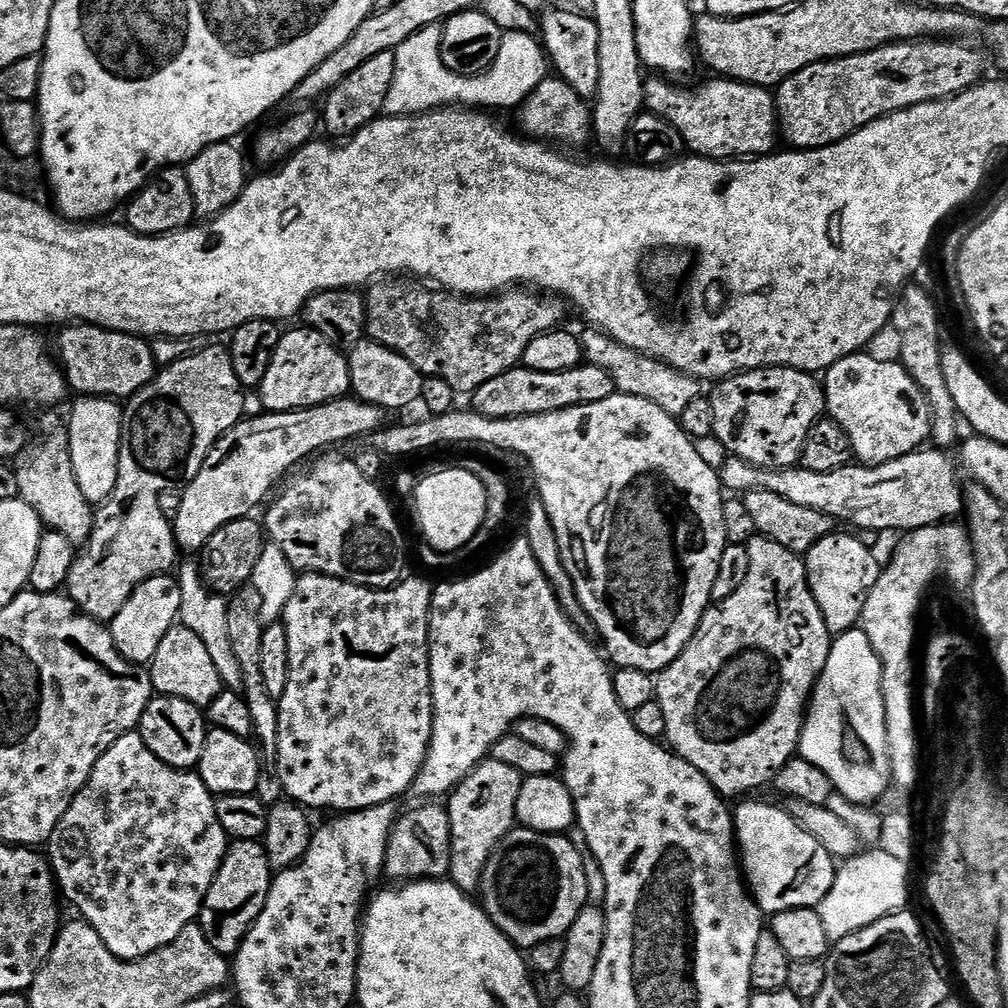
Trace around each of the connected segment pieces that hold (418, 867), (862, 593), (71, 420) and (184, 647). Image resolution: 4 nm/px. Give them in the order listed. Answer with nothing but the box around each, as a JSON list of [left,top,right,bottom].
[[384,802,450,882],[803,530,882,634],[66,396,124,506],[150,626,226,710]]

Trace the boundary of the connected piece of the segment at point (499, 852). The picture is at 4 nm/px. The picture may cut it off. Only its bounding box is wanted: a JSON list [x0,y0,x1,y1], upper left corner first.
[478,826,589,950]

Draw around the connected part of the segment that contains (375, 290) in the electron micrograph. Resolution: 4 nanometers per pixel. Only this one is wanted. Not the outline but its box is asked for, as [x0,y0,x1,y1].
[366,282,565,394]

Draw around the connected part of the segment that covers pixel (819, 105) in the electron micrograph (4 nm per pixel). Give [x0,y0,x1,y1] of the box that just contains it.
[775,38,985,150]

